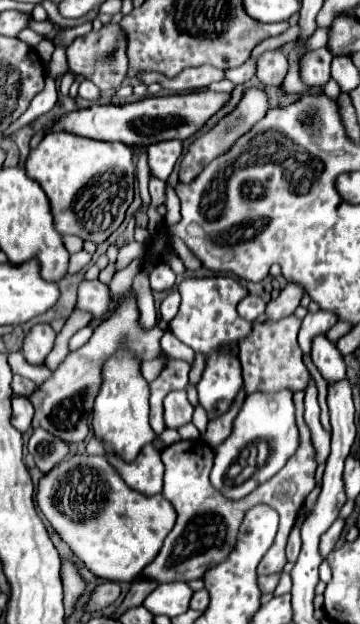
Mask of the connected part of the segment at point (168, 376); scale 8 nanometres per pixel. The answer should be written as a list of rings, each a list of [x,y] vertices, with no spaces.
[[[167,360],[161,374],[153,382],[149,382],[149,406],[151,406],[149,422],[151,422],[151,428],[157,434],[157,438],[153,442],[153,446],[157,450],[165,448],[163,440],[159,438],[159,434],[167,428],[165,422],[163,422],[163,398],[171,390],[181,390],[181,388],[187,386],[189,370],[191,370],[191,366],[183,360]]]

